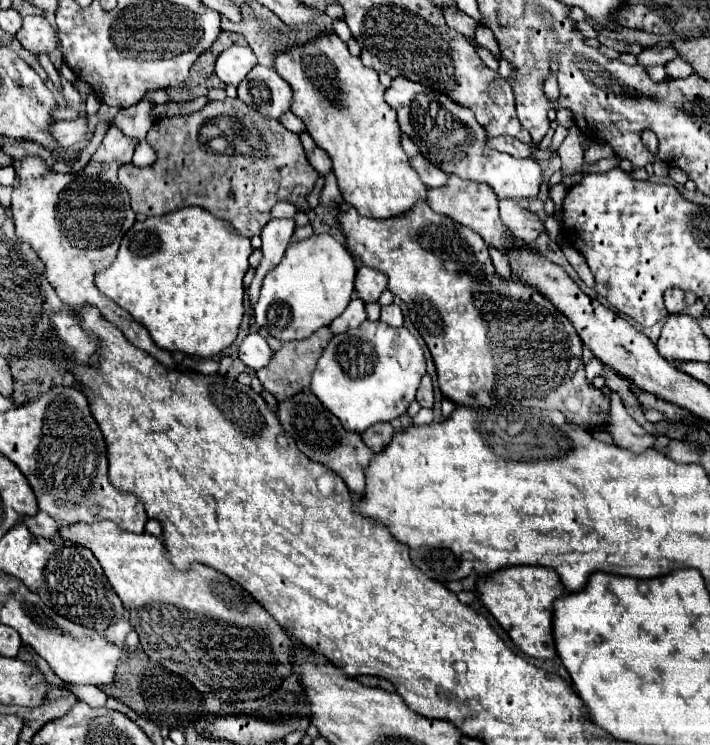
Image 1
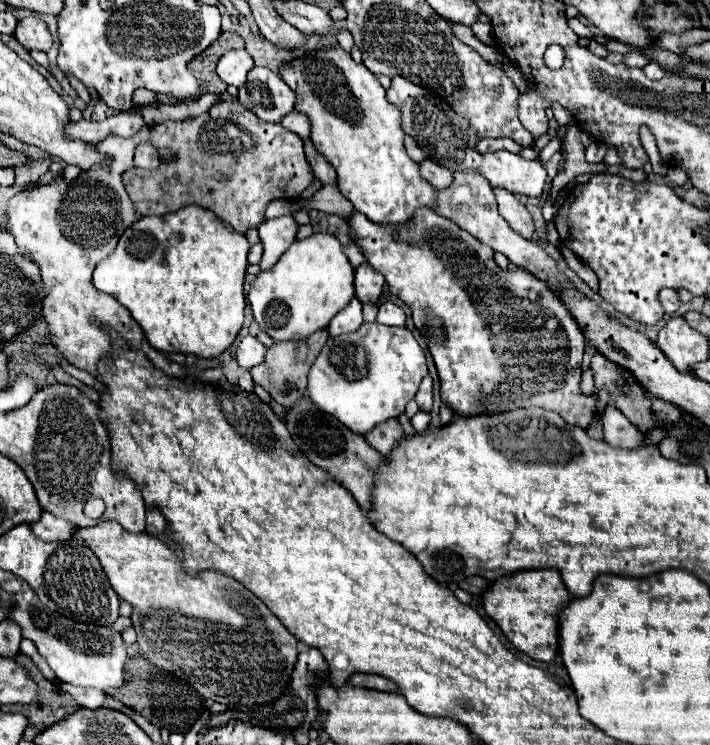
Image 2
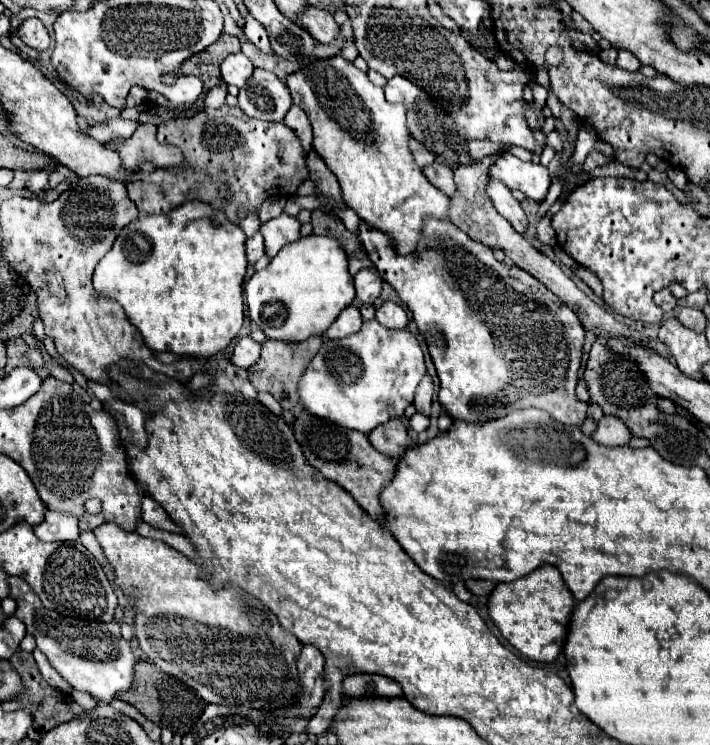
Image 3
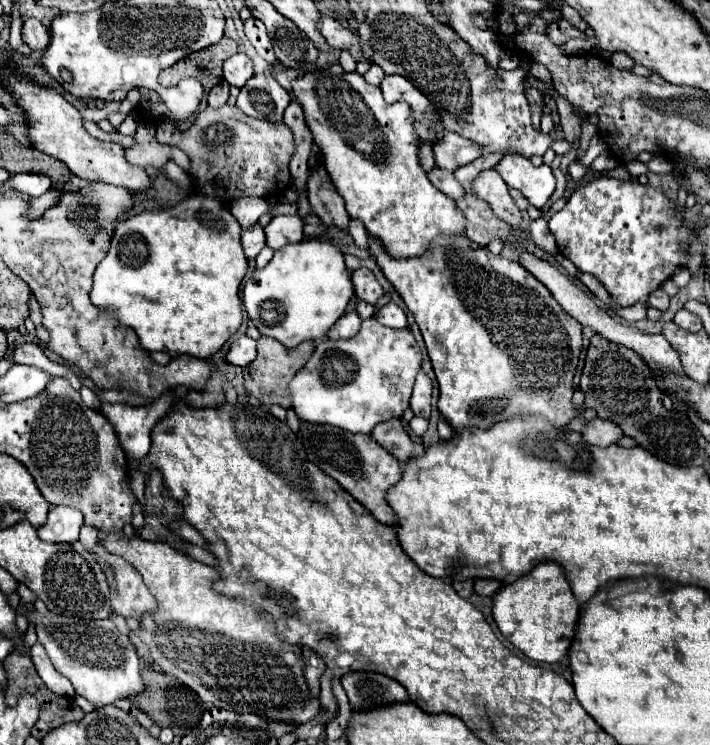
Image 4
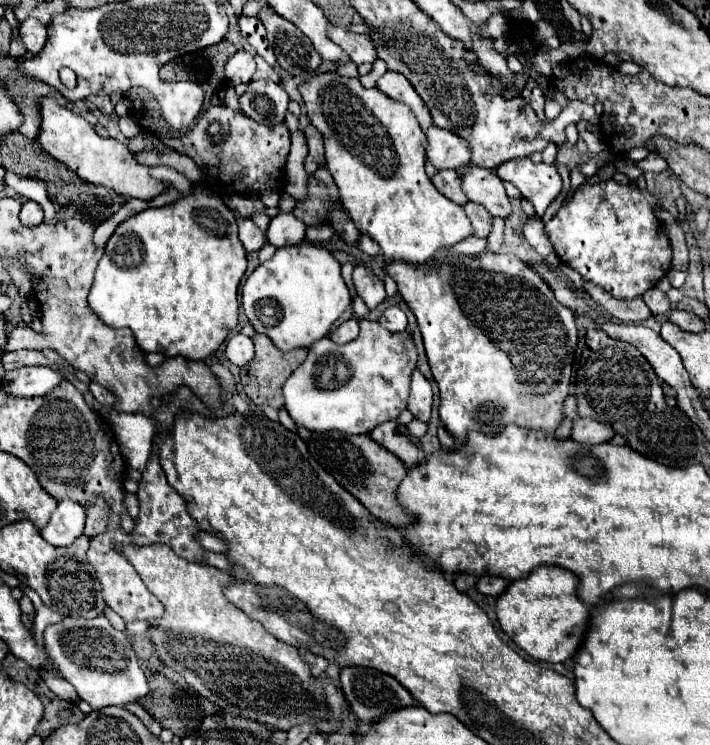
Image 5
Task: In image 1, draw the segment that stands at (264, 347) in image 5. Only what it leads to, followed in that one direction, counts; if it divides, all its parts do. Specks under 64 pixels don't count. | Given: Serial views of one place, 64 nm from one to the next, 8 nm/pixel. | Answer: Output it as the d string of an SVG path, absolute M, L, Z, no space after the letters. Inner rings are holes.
M320 328L318 332L314 332L314 336L306 338L306 340L298 340L298 342L284 342L284 346L274 354L274 358L270 360L270 364L266 368L256 370L258 380L262 382L262 386L274 394L276 400L284 400L290 394L300 392L302 388L310 388L310 376L316 368L316 362L320 358L320 354L324 352L324 348L328 346L328 342L332 340L332 332L330 328Z

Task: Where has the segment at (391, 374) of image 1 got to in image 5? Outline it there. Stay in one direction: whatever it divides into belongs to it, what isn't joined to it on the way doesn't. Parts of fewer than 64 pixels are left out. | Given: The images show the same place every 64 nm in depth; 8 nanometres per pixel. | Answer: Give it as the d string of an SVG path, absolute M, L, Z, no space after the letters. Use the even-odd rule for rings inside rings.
M360 320L360 334L356 340L338 346L332 340L322 338L310 346L304 364L300 364L300 368L296 368L284 384L286 410L296 424L314 432L338 430L344 434L368 434L374 426L398 418L398 414L406 410L416 360L418 352L408 332L390 332L378 322Z

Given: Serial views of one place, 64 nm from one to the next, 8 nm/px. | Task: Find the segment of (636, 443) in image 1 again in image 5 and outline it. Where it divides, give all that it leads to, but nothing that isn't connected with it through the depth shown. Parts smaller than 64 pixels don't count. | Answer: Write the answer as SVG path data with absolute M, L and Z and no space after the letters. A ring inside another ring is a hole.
M588 418L576 420L574 430L572 430L572 438L582 444L604 444L604 442L612 440L614 434L616 432L608 424L600 424L600 422L588 420Z

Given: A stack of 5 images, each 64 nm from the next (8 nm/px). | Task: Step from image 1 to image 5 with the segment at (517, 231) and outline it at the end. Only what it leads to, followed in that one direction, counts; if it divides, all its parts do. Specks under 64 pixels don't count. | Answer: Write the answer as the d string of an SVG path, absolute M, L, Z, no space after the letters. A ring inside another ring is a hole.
M470 168L462 178L462 188L468 200L488 208L492 216L506 220L512 214L512 206L504 182L496 176L494 170Z

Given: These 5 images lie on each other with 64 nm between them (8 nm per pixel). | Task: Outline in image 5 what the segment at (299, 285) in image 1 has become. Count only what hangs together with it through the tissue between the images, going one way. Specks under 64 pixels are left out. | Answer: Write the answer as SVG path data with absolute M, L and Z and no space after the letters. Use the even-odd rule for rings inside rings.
M302 242L278 248L272 260L260 264L242 286L242 308L256 332L266 334L280 350L308 348L328 336L350 304L350 290L340 274L340 262L322 244Z

